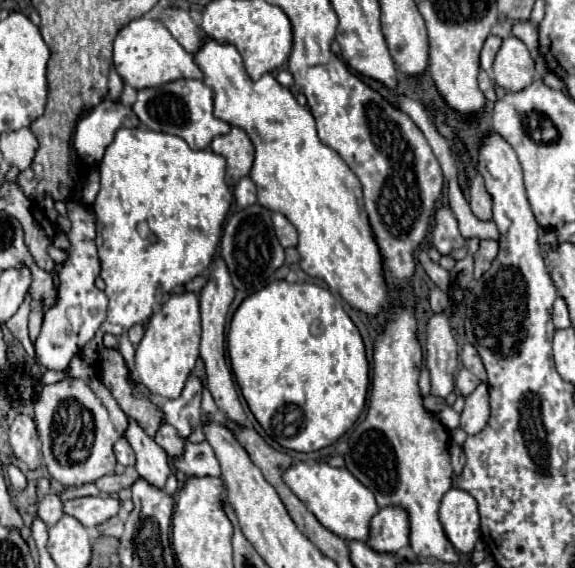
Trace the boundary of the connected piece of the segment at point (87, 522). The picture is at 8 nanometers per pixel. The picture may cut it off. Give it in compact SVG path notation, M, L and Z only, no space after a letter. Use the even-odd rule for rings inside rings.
M81 497L65 501L65 513L79 519L85 527L97 527L111 517L115 517L121 509L117 497Z

